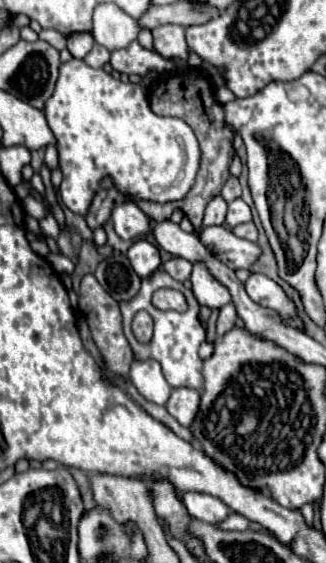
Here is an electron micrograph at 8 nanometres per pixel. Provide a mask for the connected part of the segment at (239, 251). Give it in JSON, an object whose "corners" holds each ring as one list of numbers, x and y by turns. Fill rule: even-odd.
{"corners":[[225,225,205,227,199,235,201,243,209,247,227,267,231,269,249,269,251,263,259,257,261,249,257,243,239,239]]}

